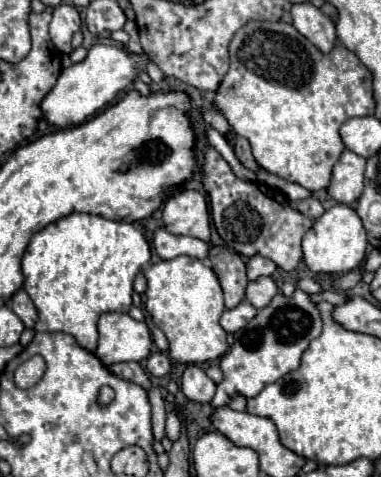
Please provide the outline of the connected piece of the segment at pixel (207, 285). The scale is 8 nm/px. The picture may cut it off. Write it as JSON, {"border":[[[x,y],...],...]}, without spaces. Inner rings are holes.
{"border":[[[181,255],[181,257],[169,259],[169,261],[159,261],[155,265],[149,265],[143,273],[147,277],[145,309],[149,311],[153,323],[167,335],[169,353],[175,361],[179,361],[179,363],[205,363],[205,361],[215,361],[227,353],[227,349],[229,349],[227,339],[225,339],[227,333],[219,325],[219,317],[225,311],[223,291],[221,291],[217,275],[213,273],[213,269],[205,261]]]}

